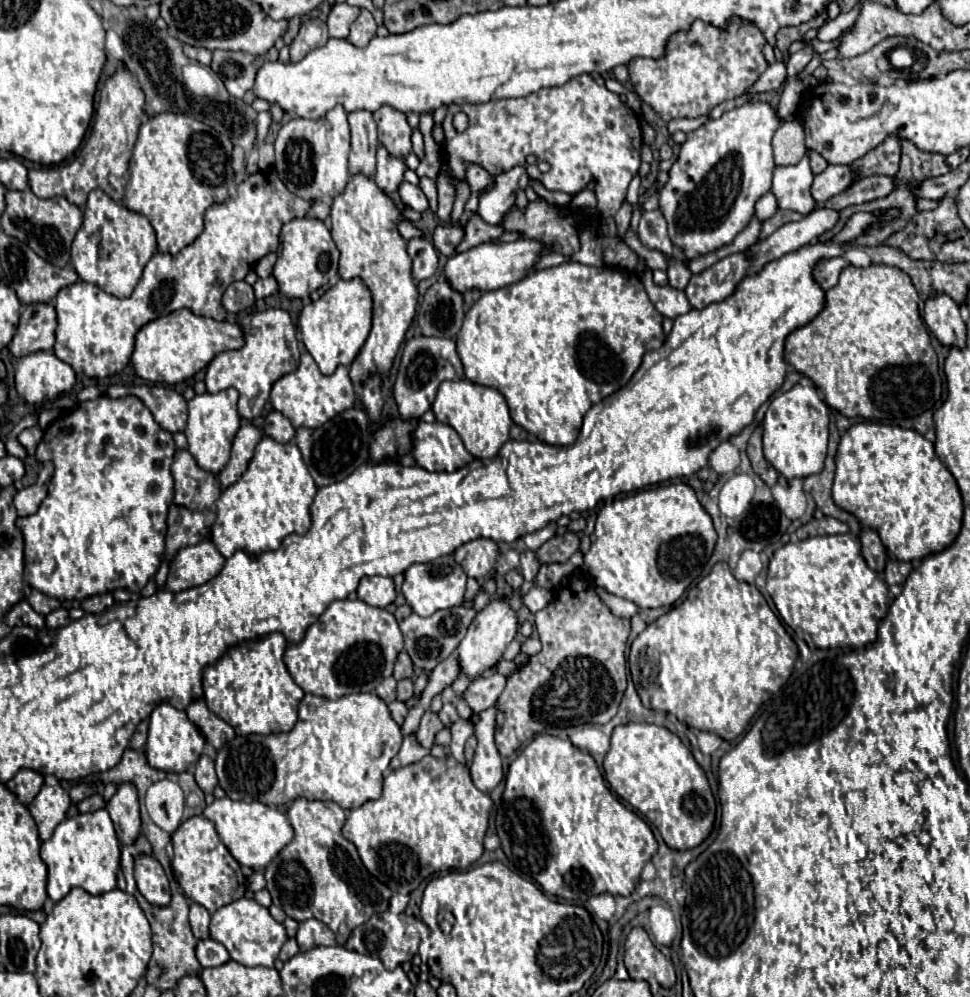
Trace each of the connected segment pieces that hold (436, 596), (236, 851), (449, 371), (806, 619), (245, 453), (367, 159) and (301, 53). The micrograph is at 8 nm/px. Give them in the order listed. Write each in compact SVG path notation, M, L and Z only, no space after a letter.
M440 556L434 562L426 562L426 564L412 564L404 572L402 594L404 594L406 602L408 602L408 606L418 616L430 616L436 610L452 608L456 604L462 604L464 590L466 590L466 572L462 570L460 564L456 564L452 560L452 556Z
M224 796L220 800L214 800L210 806L206 806L202 814L214 822L218 836L222 838L230 854L236 858L236 862L252 870L266 868L276 858L280 848L284 848L294 836L286 814L282 814L274 806L266 806L260 802L250 802L250 804L242 800L236 802Z
M418 336L408 340L402 350L400 368L394 382L394 398L396 398L402 420L420 420L422 414L432 408L438 386L444 380L462 380L462 378L464 378L464 370L456 354L454 340L428 338L428 336Z
M850 534L814 536L800 542L788 542L778 548L770 560L766 590L780 618L814 648L864 648L876 642L878 624L888 614L888 586L872 572L860 550L860 542Z
M246 424L238 430L238 434L232 442L232 458L226 464L226 468L218 474L222 488L228 488L230 484L234 484L244 474L244 470L248 468L248 462L254 454L254 448L262 436L264 436L262 430L258 430L254 424Z
M356 110L348 114L350 130L352 130L352 150L348 156L348 168L350 174L362 174L366 178L374 176L376 170L376 148L378 148L378 136L376 136L376 122L370 112Z
M308 20L300 26L298 36L290 44L290 62L300 62L310 50L320 48L328 42L328 28L320 20Z

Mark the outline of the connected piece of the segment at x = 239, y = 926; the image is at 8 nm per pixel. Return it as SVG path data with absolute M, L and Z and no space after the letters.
M248 898L234 900L212 914L210 938L224 944L230 958L244 966L274 966L282 944L288 940L284 926L270 916L268 908Z

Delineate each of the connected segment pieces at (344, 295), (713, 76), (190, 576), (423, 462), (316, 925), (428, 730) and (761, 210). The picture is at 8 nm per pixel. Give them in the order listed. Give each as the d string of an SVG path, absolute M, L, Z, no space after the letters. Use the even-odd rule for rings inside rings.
M362 278L338 280L336 286L324 292L324 296L312 304L308 304L298 318L300 338L306 350L316 360L320 372L332 374L336 366L350 366L358 356L368 332L372 328L372 296Z
M738 16L730 18L726 30L694 20L688 30L678 30L668 38L662 58L632 58L626 68L634 92L642 102L650 104L662 120L698 118L710 114L720 102L744 94L760 78L768 68L762 56L764 44L762 32Z
M210 540L186 546L170 562L166 588L172 592L180 592L192 586L206 584L220 572L224 562L226 558L216 550L216 546Z
M420 420L410 438L416 464L430 472L453 472L474 460L472 454L464 450L456 430L448 424L426 424Z
M316 918L300 922L296 942L300 946L300 952L312 950L316 946L334 946L336 944L332 930L324 928L324 924L320 924L320 920L316 920Z
M424 712L424 716L422 716L422 720L420 720L420 728L418 728L418 732L416 732L416 738L418 738L418 742L424 746L424 748L432 748L432 744L434 744L434 738L436 738L436 734L440 732L444 728L444 724L440 722L440 718L438 718L438 714L434 714L434 712Z
M768 192L768 194L764 194L764 196L758 200L758 204L756 204L756 218L758 218L760 222L764 222L764 220L768 220L770 216L774 216L776 210L778 210L778 208L776 208L776 198Z

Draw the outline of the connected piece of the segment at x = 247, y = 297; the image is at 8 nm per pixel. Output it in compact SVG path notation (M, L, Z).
M232 282L224 294L222 294L222 306L226 308L228 314L238 314L242 310L248 310L254 306L254 290L250 284L242 282Z

